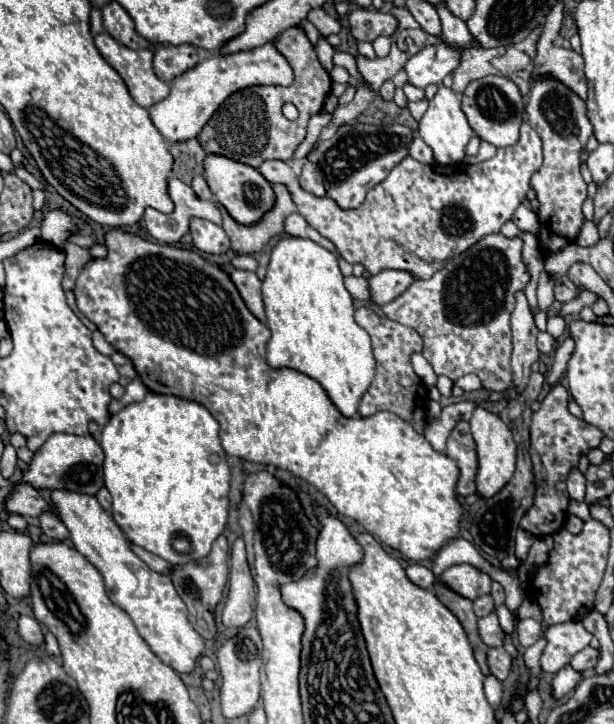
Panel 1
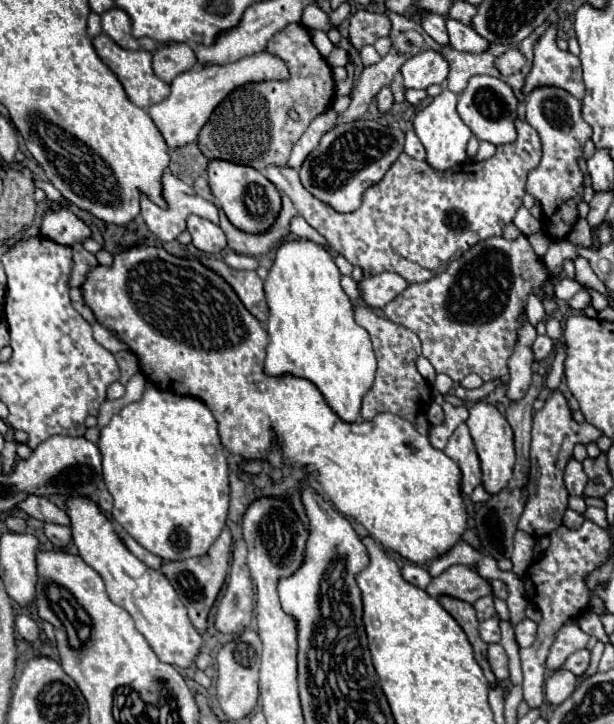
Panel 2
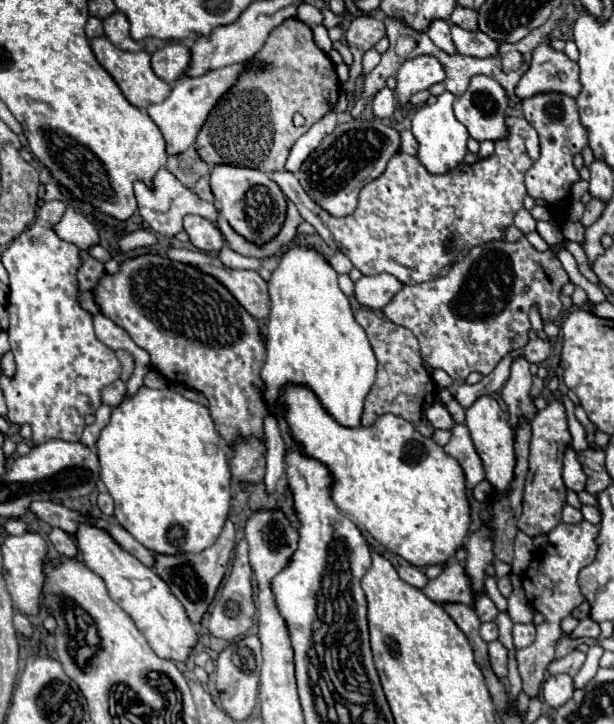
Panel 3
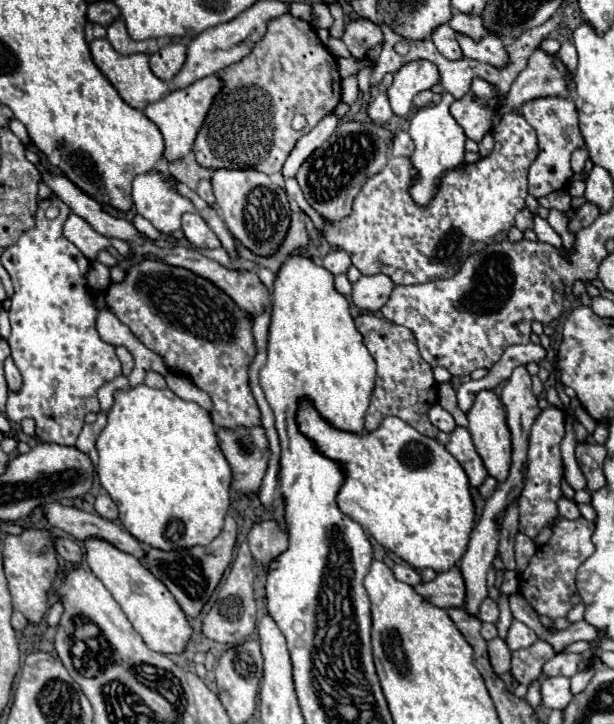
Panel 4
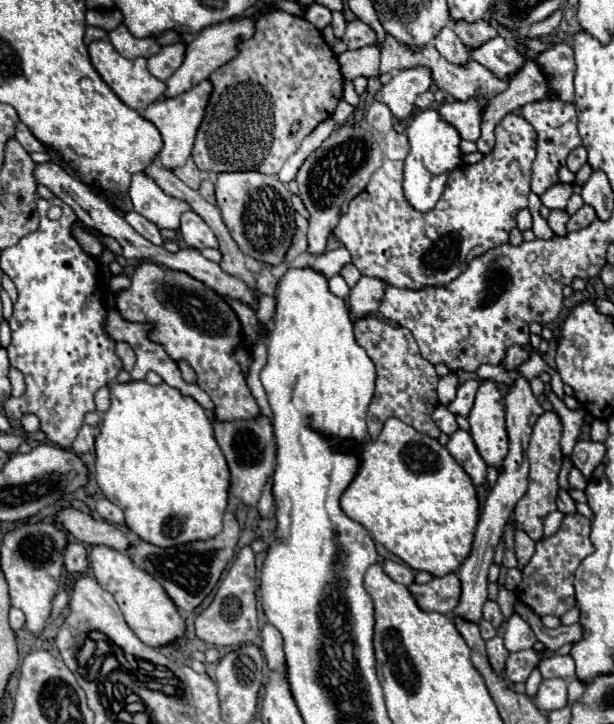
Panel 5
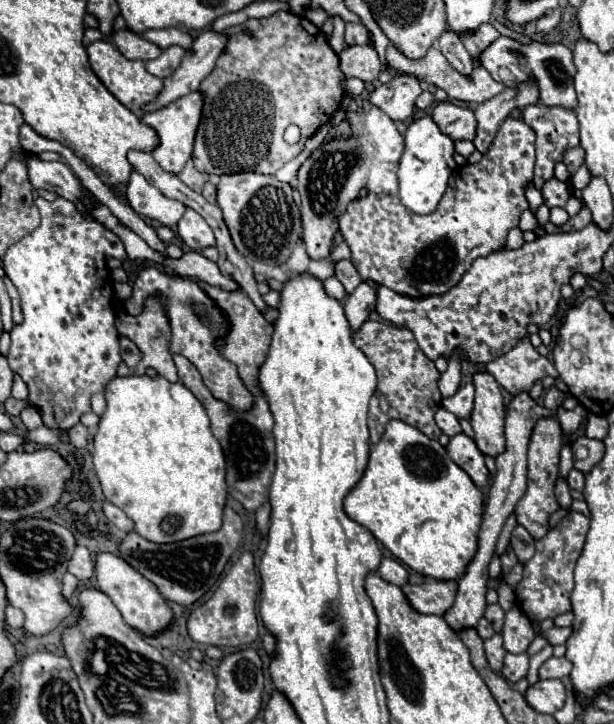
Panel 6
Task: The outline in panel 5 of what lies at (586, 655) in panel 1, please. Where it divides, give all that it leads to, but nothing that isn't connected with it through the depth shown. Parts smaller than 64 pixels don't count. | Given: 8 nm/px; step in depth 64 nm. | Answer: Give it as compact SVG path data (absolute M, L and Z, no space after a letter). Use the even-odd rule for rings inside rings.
M552 654L550 658L544 658L540 664L542 678L570 678L576 674L572 656L558 656Z

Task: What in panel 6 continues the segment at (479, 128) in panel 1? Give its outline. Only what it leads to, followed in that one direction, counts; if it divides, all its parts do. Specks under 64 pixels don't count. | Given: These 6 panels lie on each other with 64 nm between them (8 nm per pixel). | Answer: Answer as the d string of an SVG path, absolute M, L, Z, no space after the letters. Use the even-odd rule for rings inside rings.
M438 102L432 110L432 116L440 130L452 140L474 140L476 118L472 108L462 108L452 102Z

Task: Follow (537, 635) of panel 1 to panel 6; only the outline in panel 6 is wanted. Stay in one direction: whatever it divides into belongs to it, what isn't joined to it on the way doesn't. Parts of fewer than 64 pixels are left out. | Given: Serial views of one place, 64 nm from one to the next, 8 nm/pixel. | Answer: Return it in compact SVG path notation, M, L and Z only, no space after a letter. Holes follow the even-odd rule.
M512 608L510 612L506 612L502 636L504 636L504 648L512 654L520 654L528 650L536 634L532 630L530 618L520 608Z

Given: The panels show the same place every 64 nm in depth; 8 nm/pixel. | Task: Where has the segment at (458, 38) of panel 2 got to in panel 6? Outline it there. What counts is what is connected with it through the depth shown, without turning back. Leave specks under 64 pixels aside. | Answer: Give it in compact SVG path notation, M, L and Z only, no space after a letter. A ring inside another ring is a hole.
M500 36L496 38L482 54L480 64L490 72L494 80L500 82L500 68L506 68L512 72L516 82L524 82L530 74L534 74L538 86L540 86L540 102L546 106L564 106L564 108L576 108L576 92L574 92L574 74L576 66L572 62L572 50L562 44L520 44L512 38Z

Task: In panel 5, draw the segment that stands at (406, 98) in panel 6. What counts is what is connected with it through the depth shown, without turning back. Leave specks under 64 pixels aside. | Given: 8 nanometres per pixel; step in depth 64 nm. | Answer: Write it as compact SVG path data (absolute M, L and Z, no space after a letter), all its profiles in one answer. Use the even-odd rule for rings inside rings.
M428 66L406 68L396 72L394 78L382 86L376 100L384 102L396 118L408 118L414 110L416 96L426 92L432 82L432 70Z

